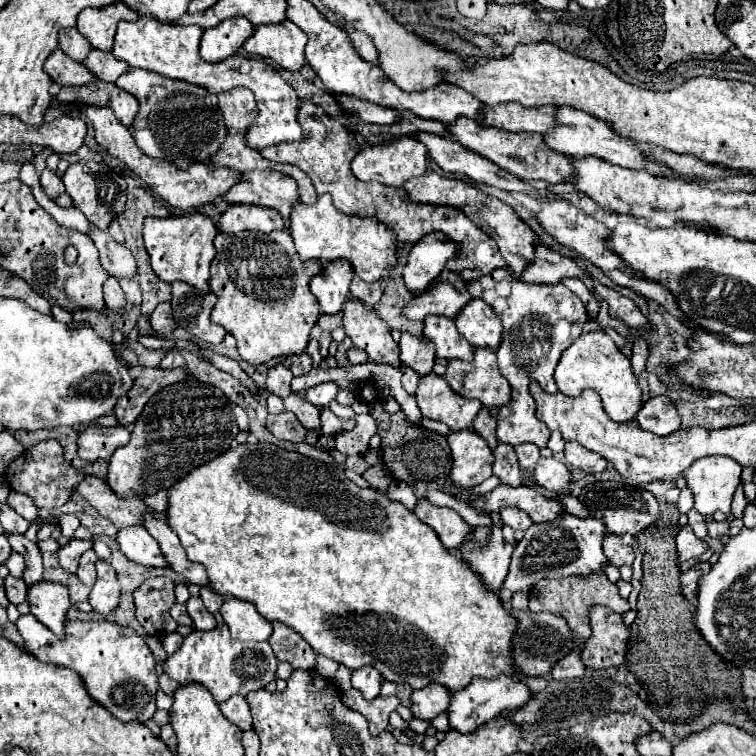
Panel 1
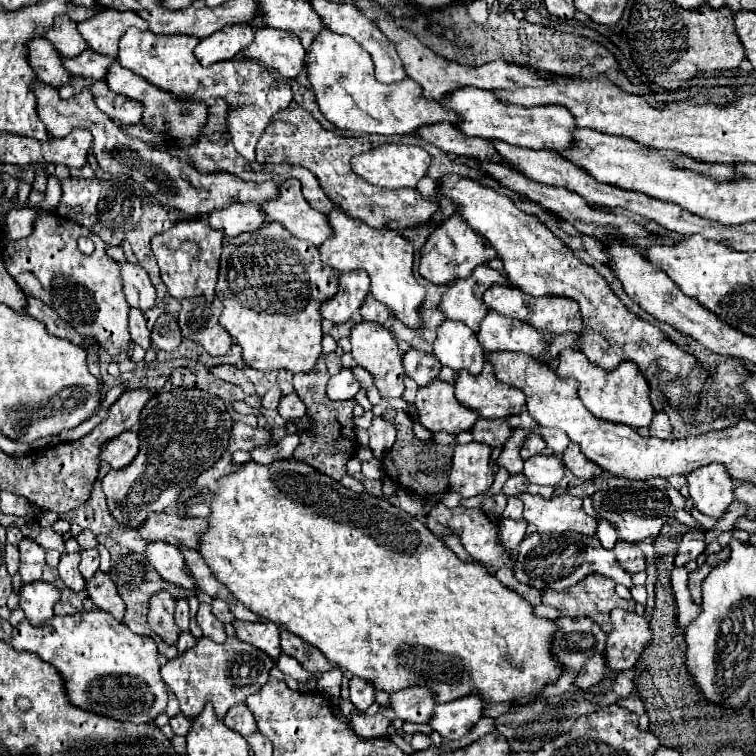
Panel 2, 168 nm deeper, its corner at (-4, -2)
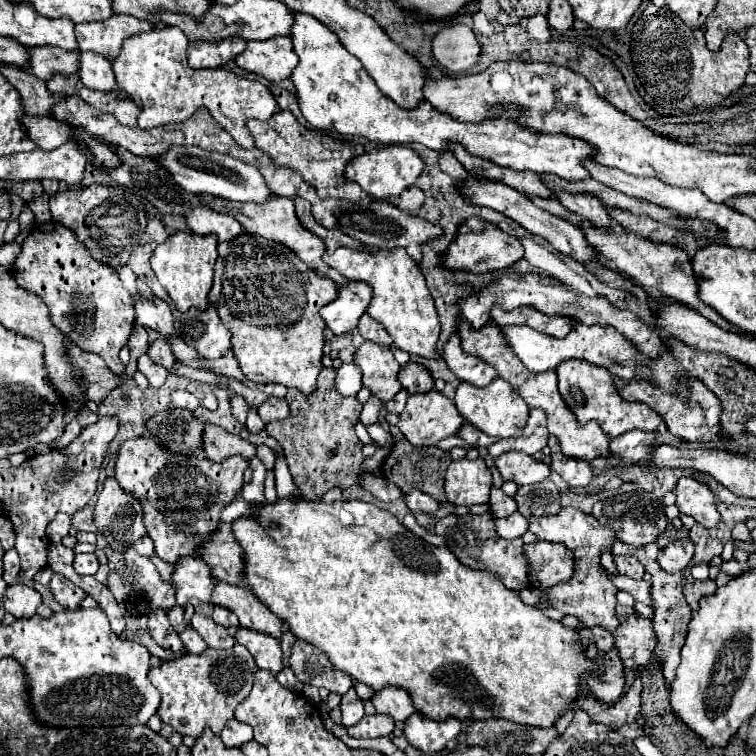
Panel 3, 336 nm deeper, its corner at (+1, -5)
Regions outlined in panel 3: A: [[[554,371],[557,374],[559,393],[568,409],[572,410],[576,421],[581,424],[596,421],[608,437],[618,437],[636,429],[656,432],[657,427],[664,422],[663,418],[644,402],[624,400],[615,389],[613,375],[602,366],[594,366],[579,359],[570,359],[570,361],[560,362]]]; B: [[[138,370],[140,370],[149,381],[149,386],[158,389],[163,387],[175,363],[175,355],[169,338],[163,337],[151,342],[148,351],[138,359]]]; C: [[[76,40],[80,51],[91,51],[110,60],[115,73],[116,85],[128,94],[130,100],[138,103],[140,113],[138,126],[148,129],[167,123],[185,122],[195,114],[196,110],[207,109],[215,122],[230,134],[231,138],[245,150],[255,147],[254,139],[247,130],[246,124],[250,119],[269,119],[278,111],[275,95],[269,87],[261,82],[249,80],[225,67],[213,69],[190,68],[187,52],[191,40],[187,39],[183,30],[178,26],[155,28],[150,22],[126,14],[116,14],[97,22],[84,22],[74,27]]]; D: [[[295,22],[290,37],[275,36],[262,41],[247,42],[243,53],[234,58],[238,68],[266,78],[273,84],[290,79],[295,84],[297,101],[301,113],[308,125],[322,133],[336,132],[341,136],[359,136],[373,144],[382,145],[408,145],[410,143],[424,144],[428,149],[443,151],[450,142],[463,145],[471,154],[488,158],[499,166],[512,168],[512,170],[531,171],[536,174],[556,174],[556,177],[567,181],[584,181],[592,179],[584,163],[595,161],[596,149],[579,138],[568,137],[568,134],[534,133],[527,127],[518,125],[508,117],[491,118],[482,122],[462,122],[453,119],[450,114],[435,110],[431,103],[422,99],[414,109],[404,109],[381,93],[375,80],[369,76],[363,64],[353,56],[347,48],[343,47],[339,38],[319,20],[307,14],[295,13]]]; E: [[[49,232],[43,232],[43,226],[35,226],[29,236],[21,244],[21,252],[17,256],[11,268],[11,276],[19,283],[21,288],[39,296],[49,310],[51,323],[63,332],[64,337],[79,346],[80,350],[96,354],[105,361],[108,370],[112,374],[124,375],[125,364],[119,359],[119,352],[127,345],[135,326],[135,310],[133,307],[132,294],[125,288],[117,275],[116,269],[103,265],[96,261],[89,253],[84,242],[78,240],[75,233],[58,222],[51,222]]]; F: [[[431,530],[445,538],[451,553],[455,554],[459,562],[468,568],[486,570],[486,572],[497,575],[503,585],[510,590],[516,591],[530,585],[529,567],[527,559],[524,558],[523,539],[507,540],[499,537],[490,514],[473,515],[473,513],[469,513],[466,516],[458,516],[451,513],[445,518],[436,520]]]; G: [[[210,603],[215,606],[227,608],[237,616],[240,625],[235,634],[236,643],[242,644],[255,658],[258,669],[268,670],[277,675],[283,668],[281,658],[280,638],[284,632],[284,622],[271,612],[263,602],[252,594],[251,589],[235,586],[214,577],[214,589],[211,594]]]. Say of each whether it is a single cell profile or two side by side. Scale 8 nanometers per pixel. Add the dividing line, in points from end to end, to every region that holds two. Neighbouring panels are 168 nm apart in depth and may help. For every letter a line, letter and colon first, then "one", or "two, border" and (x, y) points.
A: one
B: two, border (147, 351), (146, 353), (153, 361), (168, 370)
C: two, border (153, 28), (130, 35), (121, 44), (119, 53), (113, 62)
D: two, border (290, 37), (292, 48), (297, 57), (297, 62), (290, 74), (290, 78)
E: one
F: one
G: two, border (239, 625), (262, 633), (268, 633), (279, 639)

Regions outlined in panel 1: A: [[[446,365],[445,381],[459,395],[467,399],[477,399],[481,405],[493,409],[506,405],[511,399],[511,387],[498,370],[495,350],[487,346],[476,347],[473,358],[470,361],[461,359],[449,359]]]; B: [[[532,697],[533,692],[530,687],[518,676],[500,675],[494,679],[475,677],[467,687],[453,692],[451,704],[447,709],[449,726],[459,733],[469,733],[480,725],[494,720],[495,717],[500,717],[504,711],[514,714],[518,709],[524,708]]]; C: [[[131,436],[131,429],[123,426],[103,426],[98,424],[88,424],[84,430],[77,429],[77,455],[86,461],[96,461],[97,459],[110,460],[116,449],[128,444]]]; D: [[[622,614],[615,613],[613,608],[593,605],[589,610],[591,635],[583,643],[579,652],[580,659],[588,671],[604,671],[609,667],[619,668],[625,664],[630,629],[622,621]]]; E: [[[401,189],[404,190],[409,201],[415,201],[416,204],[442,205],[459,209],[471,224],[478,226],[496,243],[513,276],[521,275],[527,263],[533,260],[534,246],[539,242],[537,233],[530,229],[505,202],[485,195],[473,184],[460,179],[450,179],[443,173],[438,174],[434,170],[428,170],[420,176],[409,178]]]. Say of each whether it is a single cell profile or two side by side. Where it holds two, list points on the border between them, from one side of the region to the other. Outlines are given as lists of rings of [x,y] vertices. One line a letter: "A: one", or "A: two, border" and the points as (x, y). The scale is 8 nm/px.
A: one
B: one
C: one
D: one
E: one

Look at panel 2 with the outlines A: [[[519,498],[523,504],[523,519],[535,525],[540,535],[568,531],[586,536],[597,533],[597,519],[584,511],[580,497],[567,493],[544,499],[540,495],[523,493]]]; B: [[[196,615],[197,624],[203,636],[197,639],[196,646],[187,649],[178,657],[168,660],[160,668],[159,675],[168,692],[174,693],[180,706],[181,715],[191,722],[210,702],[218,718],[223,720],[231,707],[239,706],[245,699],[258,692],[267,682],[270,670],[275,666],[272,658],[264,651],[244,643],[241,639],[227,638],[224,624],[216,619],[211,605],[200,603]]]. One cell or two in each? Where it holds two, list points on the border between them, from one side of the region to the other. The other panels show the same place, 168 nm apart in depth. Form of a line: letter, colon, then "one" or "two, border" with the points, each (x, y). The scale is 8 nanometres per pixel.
A: one
B: two, border (203, 636), (211, 638), (216, 642), (227, 640)

